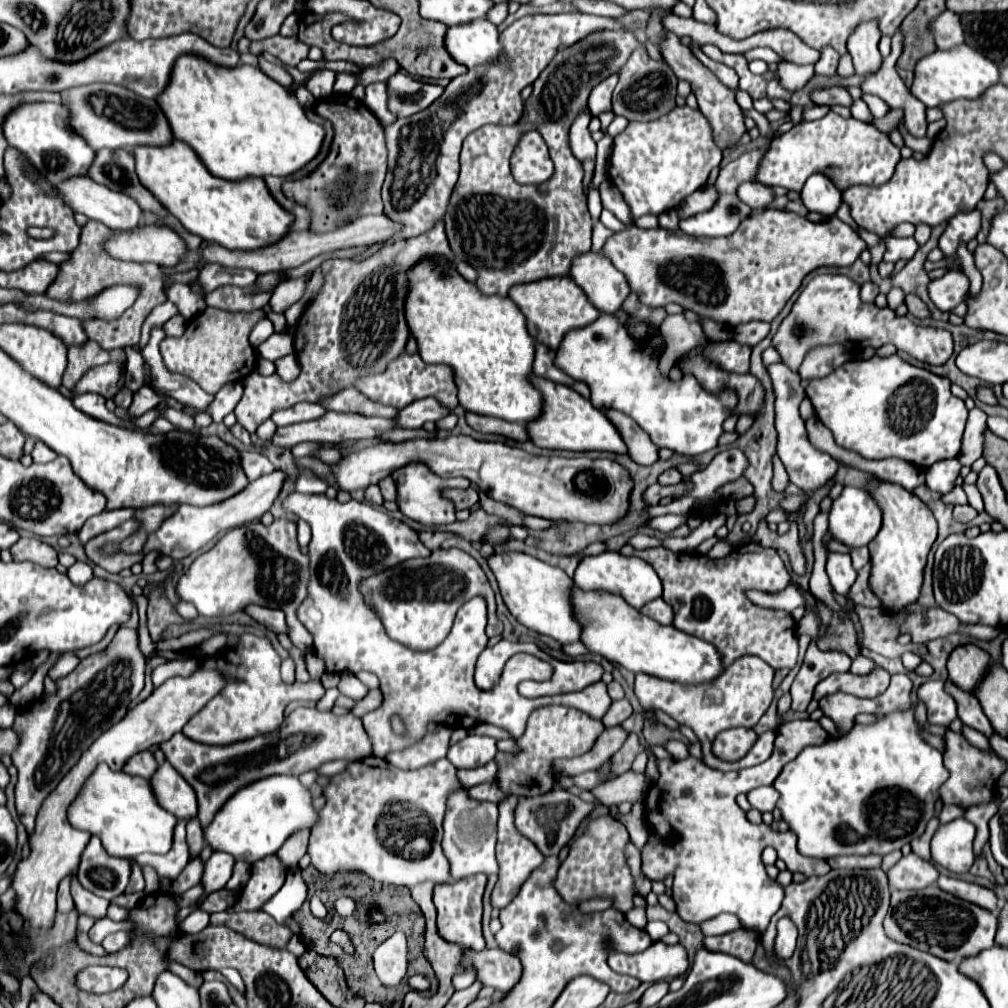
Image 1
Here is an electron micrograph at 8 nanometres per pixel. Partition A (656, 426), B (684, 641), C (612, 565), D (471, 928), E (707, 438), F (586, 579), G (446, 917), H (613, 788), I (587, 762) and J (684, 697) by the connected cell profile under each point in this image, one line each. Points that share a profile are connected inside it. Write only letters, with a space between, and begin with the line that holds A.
A E
B
C F
D G
H
I
J

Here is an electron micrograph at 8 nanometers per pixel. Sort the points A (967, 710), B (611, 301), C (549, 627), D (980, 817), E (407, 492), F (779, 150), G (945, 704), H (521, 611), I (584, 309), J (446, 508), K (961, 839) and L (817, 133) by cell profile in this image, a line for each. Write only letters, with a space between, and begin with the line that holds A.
A
B
C H
D
E J
F L
G
I
K

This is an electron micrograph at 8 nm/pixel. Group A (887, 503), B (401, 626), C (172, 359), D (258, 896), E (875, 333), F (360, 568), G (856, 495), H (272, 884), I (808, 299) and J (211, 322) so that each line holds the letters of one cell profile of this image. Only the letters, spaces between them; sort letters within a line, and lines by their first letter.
A
B
C J
D H
E I
F
G

